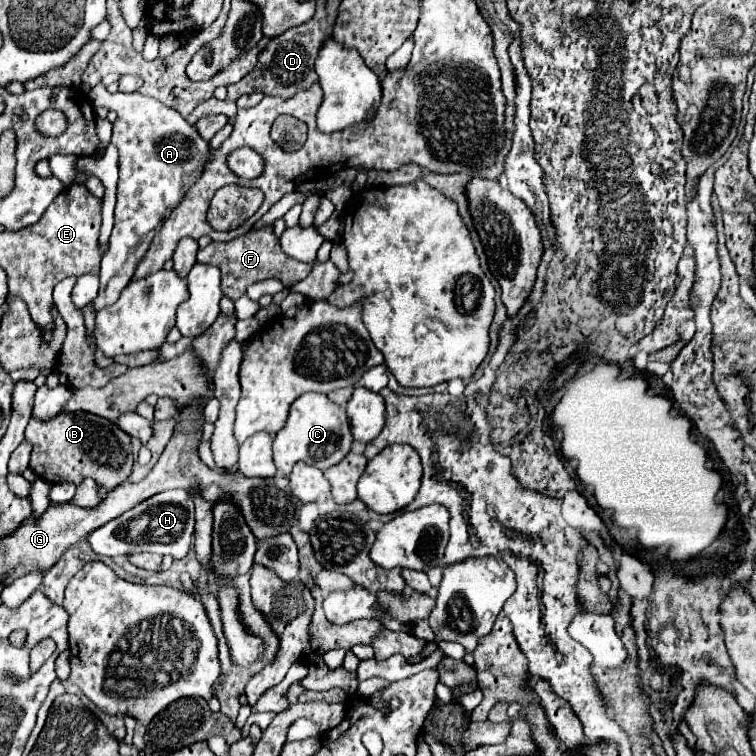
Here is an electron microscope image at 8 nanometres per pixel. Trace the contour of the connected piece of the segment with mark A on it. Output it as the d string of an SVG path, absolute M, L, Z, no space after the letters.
M97 84L89 92L89 100L94 108L103 106L117 112L111 142L119 148L115 226L109 238L109 252L101 260L101 288L93 300L93 308L99 312L117 302L121 290L129 284L139 258L143 258L149 242L161 228L161 222L169 218L173 206L185 196L191 180L197 180L211 152L195 126L191 126L177 110L151 96L139 92L109 94L103 84Z

